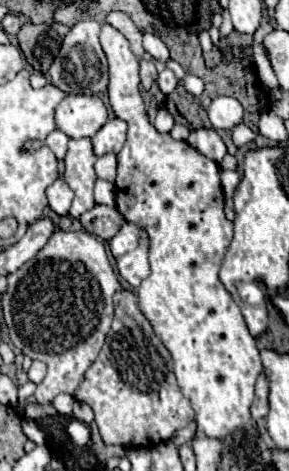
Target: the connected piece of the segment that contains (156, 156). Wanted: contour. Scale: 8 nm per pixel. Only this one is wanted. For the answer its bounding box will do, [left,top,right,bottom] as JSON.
[100,24,262,438]

